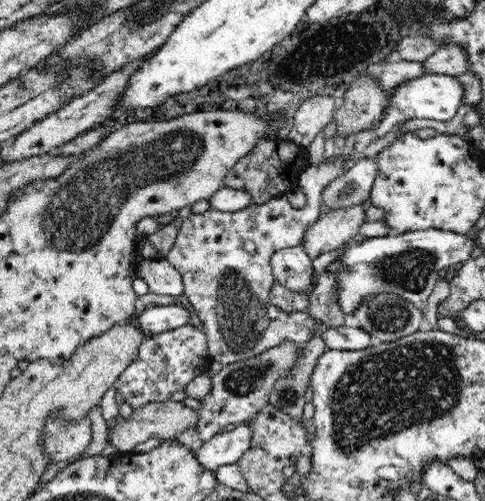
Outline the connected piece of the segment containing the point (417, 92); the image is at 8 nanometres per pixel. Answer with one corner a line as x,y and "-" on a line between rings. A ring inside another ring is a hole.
426,73
424,76
416,77
397,87
396,92
389,98
389,105
384,115
384,119
378,124
377,129
370,129
367,132
357,133
353,136
349,145
346,147
350,151
350,155
340,170
340,175
345,175
364,156
364,151
377,138
384,136
388,131
391,131
398,122
405,122
413,118
424,120
438,120
446,122
452,120
460,106
464,105
465,88
463,83
456,79
456,76
449,74

